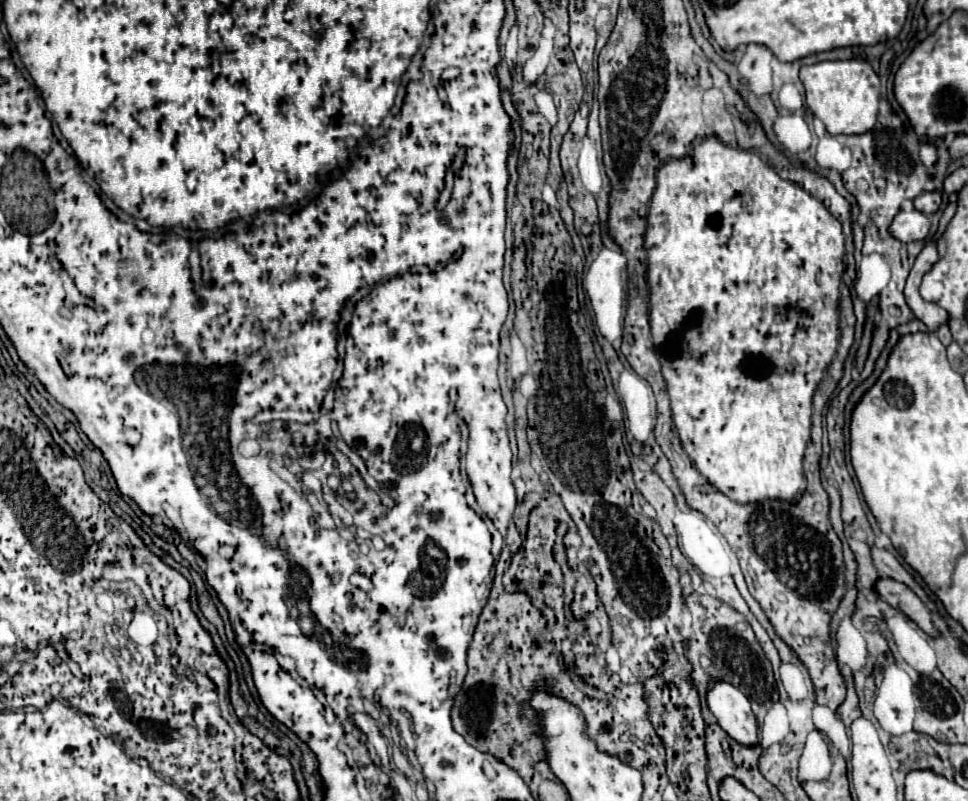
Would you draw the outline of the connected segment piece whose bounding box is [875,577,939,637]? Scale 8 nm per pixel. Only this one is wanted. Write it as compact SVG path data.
M885 577L885 579L877 581L875 589L881 599L885 599L893 609L897 609L897 611L901 609L901 613L905 613L909 619L913 619L927 635L939 637L939 631L931 621L931 611L907 585Z

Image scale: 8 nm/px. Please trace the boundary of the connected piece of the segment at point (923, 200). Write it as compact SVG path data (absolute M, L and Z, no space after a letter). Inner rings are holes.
M931 191L931 193L921 193L913 203L915 203L915 207L919 211L923 211L927 215L933 215L941 207L943 199L941 199L941 193L939 191Z

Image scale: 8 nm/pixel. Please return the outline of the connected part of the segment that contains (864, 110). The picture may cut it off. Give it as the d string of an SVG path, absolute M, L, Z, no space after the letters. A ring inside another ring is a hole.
M861 59L849 61L821 61L801 67L801 83L805 85L807 107L817 119L825 123L831 135L859 135L875 125L879 111L881 83L873 67Z

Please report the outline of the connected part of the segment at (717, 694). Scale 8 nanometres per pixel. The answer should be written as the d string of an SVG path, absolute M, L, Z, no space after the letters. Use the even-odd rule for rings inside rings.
M719 681L707 693L707 705L717 717L719 725L743 747L759 745L757 719L751 711L749 699L733 685Z

